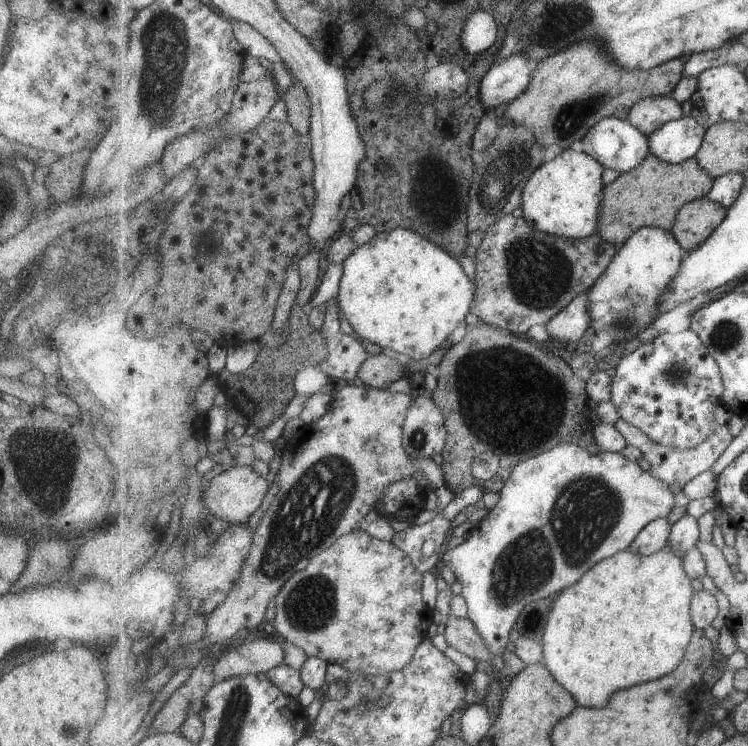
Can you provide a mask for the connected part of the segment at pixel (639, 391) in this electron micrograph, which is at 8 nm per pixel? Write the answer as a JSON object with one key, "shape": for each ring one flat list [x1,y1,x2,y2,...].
{"shape":[[689,328,676,334,665,332,651,342,640,345,631,354,625,354,616,366,611,389,610,401,617,406,622,419,643,430,649,438,657,440,659,444,671,448,691,449,703,440,708,440,718,426,713,416,717,407,722,405,724,380,720,365,709,353,708,346]]}

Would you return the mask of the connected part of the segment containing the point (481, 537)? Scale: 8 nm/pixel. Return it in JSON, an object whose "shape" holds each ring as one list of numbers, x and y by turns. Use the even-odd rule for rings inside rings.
{"shape":[[571,443,559,444,559,446,549,450,549,452,543,452,539,456,521,462,513,470,513,474,509,478,507,485,498,495,499,500,496,506,477,525,471,537,460,546,445,553,442,556,441,562,442,566,447,566,447,568,451,568,455,572,458,582,462,584,461,594,466,599,468,605,468,619,475,624,475,627,479,630,479,634,487,640,489,648,493,650,497,669,505,666,505,658,503,656,505,656,505,650,509,646,509,634,516,627,517,620,521,616,521,610,527,604,548,598,551,594,558,594,565,591,567,588,575,585,575,582,579,582,589,570,596,567,598,563,601,563,601,560,617,555,617,552,628,550,629,546,637,539,637,536,644,531,647,524,653,523,653,520,657,518,665,518,665,516,671,514,671,510,675,508,675,500,677,500,675,493,669,490,669,486,665,482,657,480,650,471,645,472,636,461,628,460,623,454,602,451,595,456,595,454,589,454,587,450,583,450,581,446]]}

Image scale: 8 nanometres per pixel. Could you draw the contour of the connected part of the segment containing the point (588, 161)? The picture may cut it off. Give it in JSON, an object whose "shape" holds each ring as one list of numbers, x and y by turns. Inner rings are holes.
{"shape":[[565,149,554,159,545,162,528,181,522,196,522,211,528,224,546,234,554,234,559,237,572,240,585,239,598,233,601,222,601,208,604,207,603,170,605,166,600,164,595,157,584,152]]}

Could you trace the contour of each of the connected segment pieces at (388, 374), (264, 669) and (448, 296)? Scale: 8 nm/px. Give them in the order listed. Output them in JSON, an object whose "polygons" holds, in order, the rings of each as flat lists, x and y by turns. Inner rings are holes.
{"polygons":[[[377,354,363,362,358,373,364,385,375,389,389,389,389,386,406,376,405,372,410,367,400,364,395,358,385,354]],[[262,635,255,640,246,640,231,652,223,652,212,665,219,683,235,676,269,673,283,664,285,656,284,644]],[[407,228,379,232,371,242,359,247,345,260,343,272,339,308,357,336,381,348,405,354,410,361,431,356,453,332,466,327,465,318,471,313,476,299,476,282,469,280,460,260,429,238]]]}

